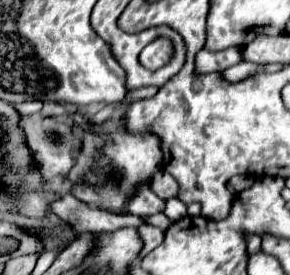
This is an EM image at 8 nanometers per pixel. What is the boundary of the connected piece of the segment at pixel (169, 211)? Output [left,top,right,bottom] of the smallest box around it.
[165,198,187,220]

